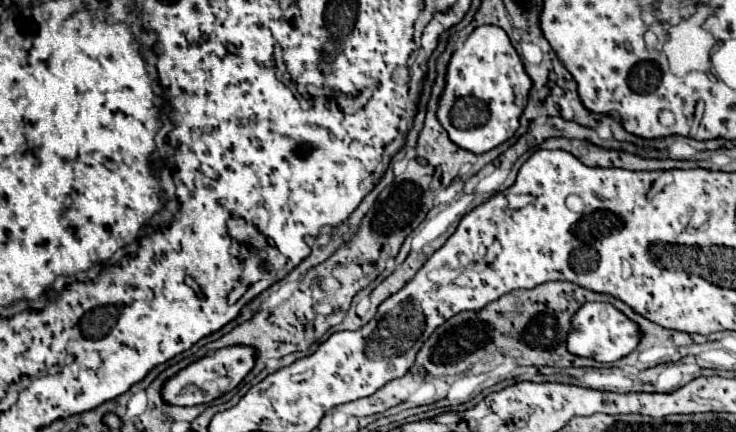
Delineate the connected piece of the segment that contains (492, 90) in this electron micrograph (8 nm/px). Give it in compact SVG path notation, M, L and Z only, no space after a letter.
M479 26L467 36L463 48L453 52L447 64L445 88L437 102L437 120L453 144L473 154L483 154L511 138L519 128L519 116L527 104L529 90L531 78L505 30L499 26Z

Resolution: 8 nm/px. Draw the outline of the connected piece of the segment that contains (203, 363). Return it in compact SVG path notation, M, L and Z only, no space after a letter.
M231 346L231 348L221 348L211 356L203 356L197 362L189 364L187 368L179 370L175 376L171 376L163 388L161 388L161 398L165 404L171 406L197 406L205 404L211 400L217 400L219 396L231 392L253 368L253 348L245 346Z

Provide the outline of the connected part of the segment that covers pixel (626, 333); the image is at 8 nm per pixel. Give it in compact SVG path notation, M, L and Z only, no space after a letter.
M589 302L583 304L573 316L573 330L569 332L567 348L577 356L587 356L607 364L633 352L637 342L639 342L639 328L635 322L631 322L627 316L623 316L607 302Z

